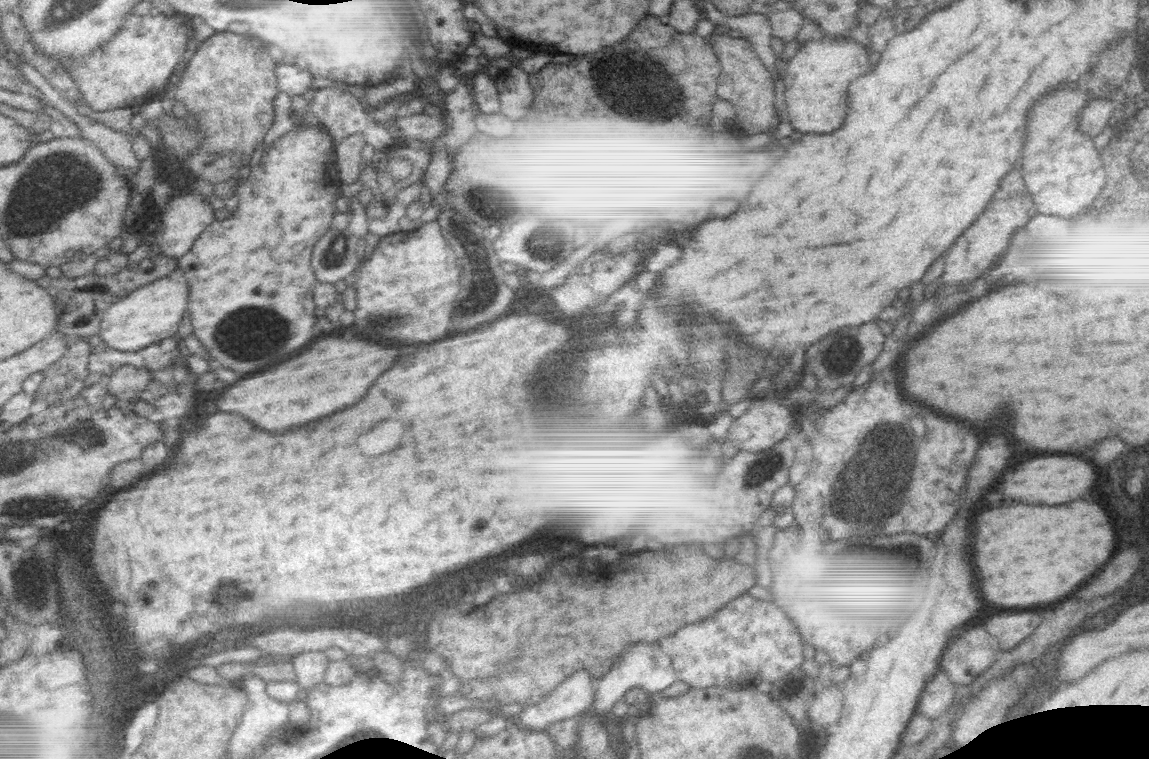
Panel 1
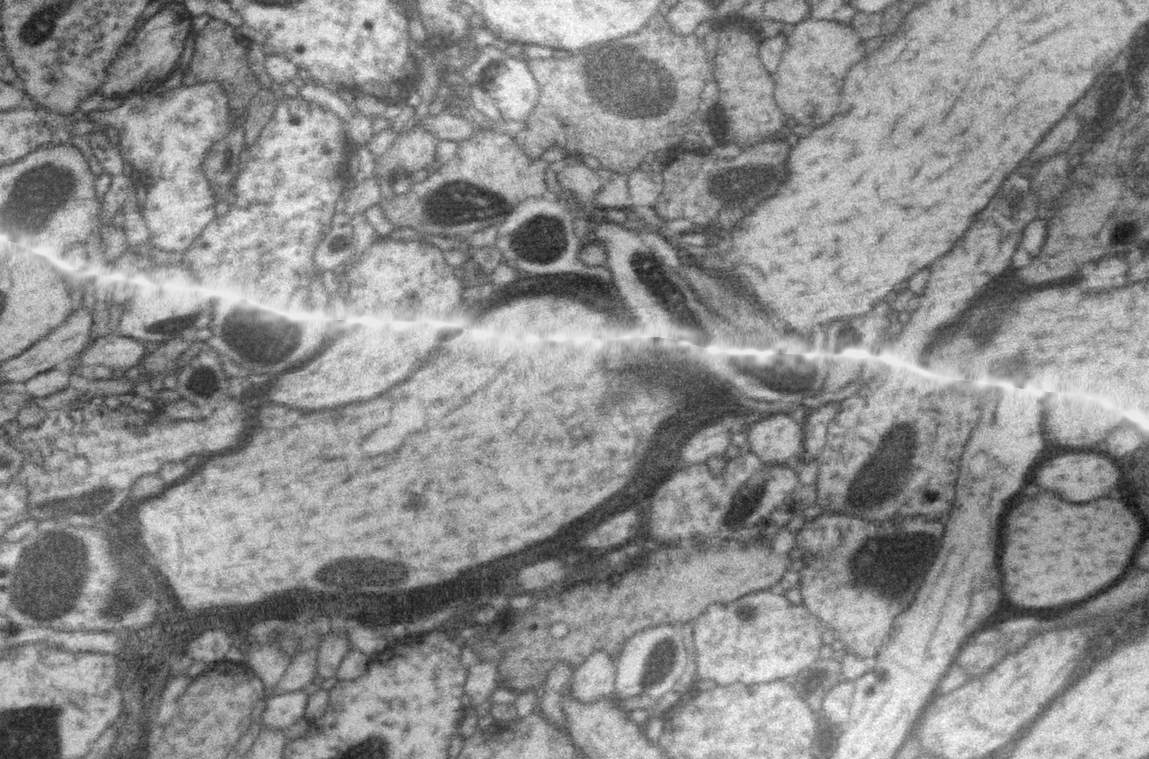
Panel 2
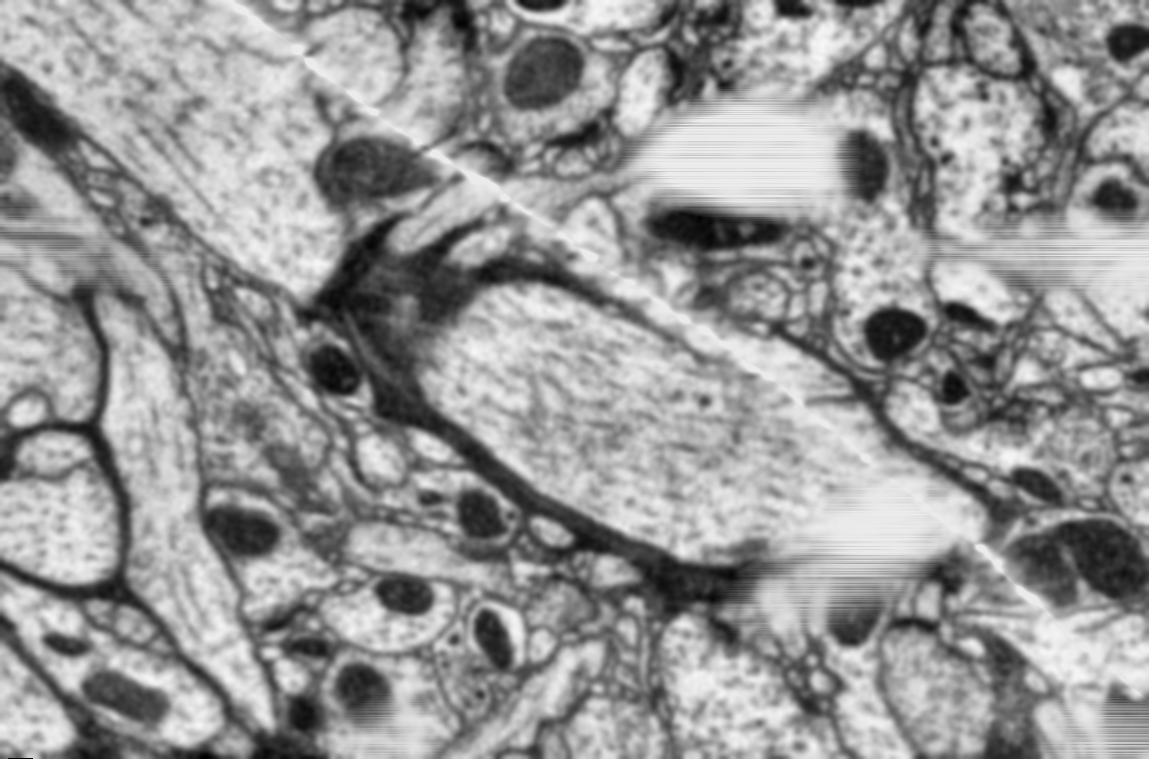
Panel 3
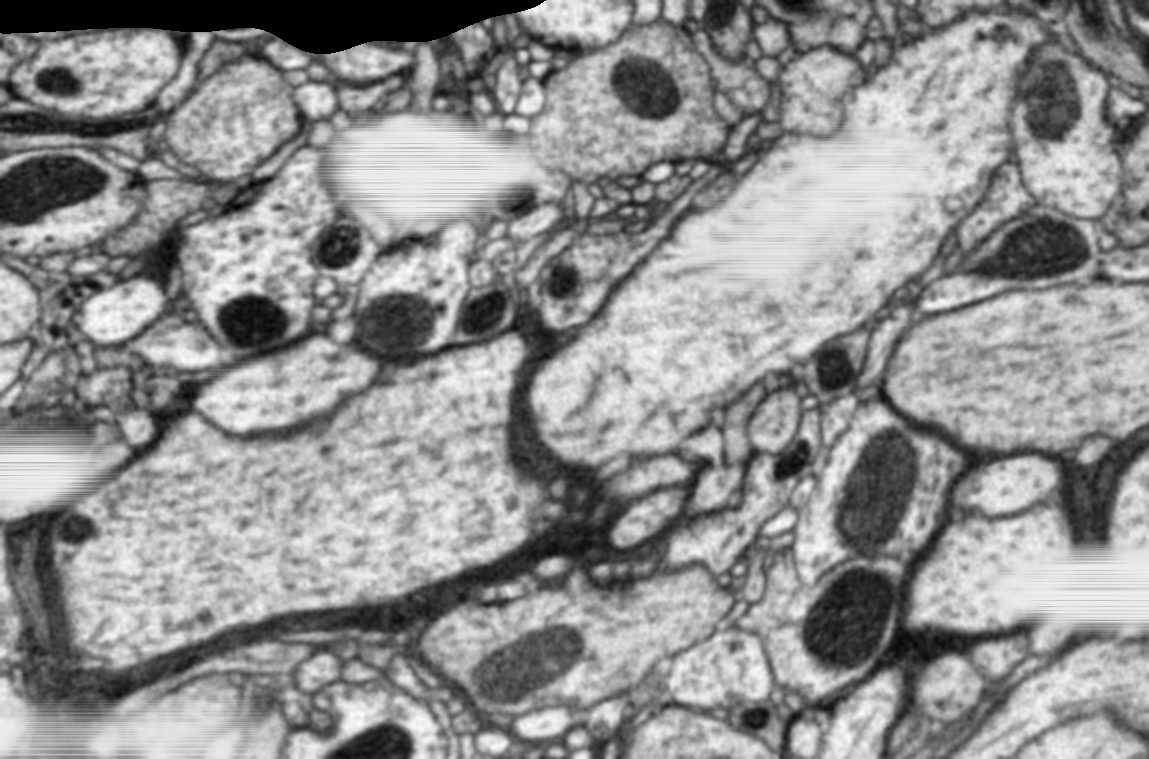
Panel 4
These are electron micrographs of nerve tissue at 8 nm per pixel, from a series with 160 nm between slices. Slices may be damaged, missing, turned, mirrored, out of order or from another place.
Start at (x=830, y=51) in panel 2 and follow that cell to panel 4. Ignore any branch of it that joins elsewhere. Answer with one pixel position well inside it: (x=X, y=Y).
(x=813, y=86)

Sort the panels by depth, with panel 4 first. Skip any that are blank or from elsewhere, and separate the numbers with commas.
4, 1, 2, 3

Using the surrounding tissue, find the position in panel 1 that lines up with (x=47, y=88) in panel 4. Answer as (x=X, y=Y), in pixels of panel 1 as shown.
(x=59, y=67)

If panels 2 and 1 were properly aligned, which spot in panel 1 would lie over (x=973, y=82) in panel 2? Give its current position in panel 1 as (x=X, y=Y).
(x=982, y=83)

